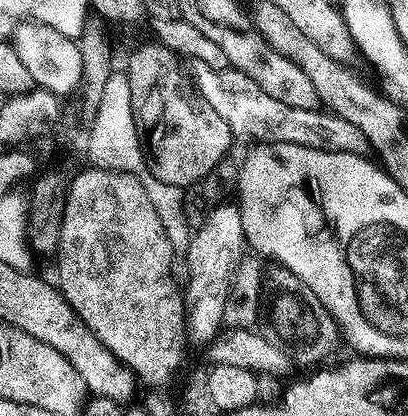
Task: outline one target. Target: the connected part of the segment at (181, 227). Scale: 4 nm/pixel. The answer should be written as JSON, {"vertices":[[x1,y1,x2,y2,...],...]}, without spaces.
{"vertices":[[116,73,109,84,105,84,105,96,101,96,101,108,97,112,97,120,93,120,93,132,85,154,91,157,90,165,96,170,116,170,137,176,145,188,145,196,149,196,149,204,153,204,153,212,157,212,157,216,161,216,161,224,165,224,165,236,169,236,172,251,187,251,193,230,185,220,183,190,173,184,165,184,165,180,157,180,157,176,149,172,143,145,139,143,133,116,133,96,129,92,126,73]]}

